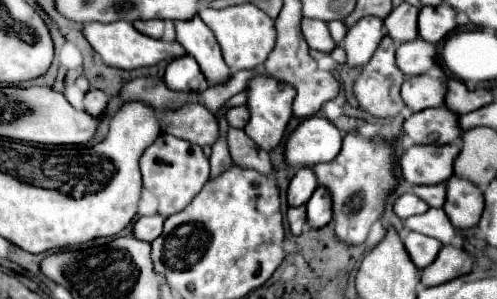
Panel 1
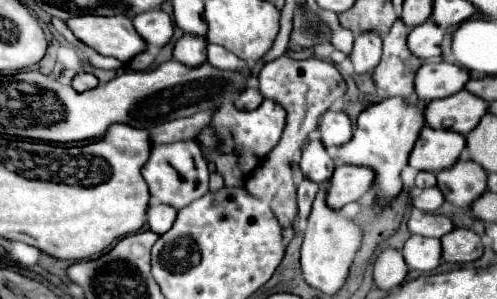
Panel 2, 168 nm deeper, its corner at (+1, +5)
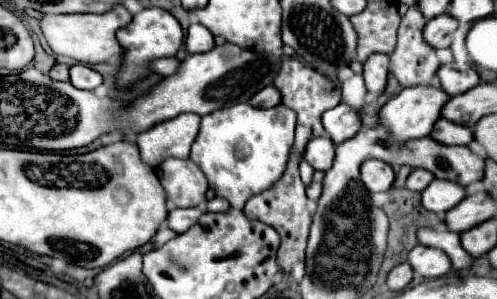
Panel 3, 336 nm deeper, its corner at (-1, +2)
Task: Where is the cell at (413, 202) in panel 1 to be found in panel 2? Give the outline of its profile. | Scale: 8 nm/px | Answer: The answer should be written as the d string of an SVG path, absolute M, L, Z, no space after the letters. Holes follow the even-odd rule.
M433 186L433 188L421 190L421 194L413 200L413 206L419 210L425 210L425 212L435 212L443 206L443 202L445 202L443 192L437 186Z

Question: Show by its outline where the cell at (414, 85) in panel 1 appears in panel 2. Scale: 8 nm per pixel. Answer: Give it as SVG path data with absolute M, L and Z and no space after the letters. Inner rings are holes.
M439 62L439 64L423 64L415 78L415 92L419 100L431 102L435 98L447 98L465 88L469 80L469 72L461 66Z

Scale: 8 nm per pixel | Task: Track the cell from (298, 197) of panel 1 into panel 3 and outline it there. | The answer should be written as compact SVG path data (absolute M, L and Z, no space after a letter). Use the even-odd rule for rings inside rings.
M327 135L311 139L307 149L305 149L303 159L315 171L329 171L329 167L333 165L333 159L335 159L335 145L333 145L333 141Z

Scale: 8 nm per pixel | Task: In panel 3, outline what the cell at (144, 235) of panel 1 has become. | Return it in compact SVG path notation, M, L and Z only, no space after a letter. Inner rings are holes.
M189 207L189 209L171 209L167 213L167 227L173 229L175 233L185 233L191 225L197 223L201 217L201 207Z

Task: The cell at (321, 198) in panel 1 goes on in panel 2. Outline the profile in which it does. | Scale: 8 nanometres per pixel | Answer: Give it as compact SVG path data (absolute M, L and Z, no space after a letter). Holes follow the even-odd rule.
M339 166L333 172L333 178L329 180L329 194L327 204L335 210L343 208L349 202L355 202L363 198L375 182L375 170L373 168L359 168L359 166Z

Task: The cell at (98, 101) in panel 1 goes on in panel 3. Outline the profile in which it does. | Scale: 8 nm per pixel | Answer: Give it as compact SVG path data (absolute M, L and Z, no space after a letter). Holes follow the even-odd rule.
M75 65L69 69L69 73L71 73L71 85L77 89L97 89L103 81L103 77L97 71L89 69L87 65Z

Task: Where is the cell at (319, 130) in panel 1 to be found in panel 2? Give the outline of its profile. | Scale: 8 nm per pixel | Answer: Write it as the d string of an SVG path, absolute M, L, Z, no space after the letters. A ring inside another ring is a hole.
M327 110L319 120L319 132L325 148L331 148L349 142L353 136L353 126L345 112Z

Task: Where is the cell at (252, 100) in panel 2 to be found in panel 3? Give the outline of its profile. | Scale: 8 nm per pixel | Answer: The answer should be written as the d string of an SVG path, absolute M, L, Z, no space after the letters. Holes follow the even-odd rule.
M269 85L269 87L261 89L257 95L253 95L249 105L253 105L253 107L275 107L275 105L279 105L279 101L281 101L281 97L279 97L277 89Z

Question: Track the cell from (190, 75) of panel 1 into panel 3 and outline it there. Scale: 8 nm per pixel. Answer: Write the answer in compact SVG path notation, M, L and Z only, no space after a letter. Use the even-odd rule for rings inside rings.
M193 23L187 31L187 39L185 39L185 49L189 55L195 53L205 53L211 51L215 47L213 43L213 35L209 33L207 27L201 27L201 23Z

